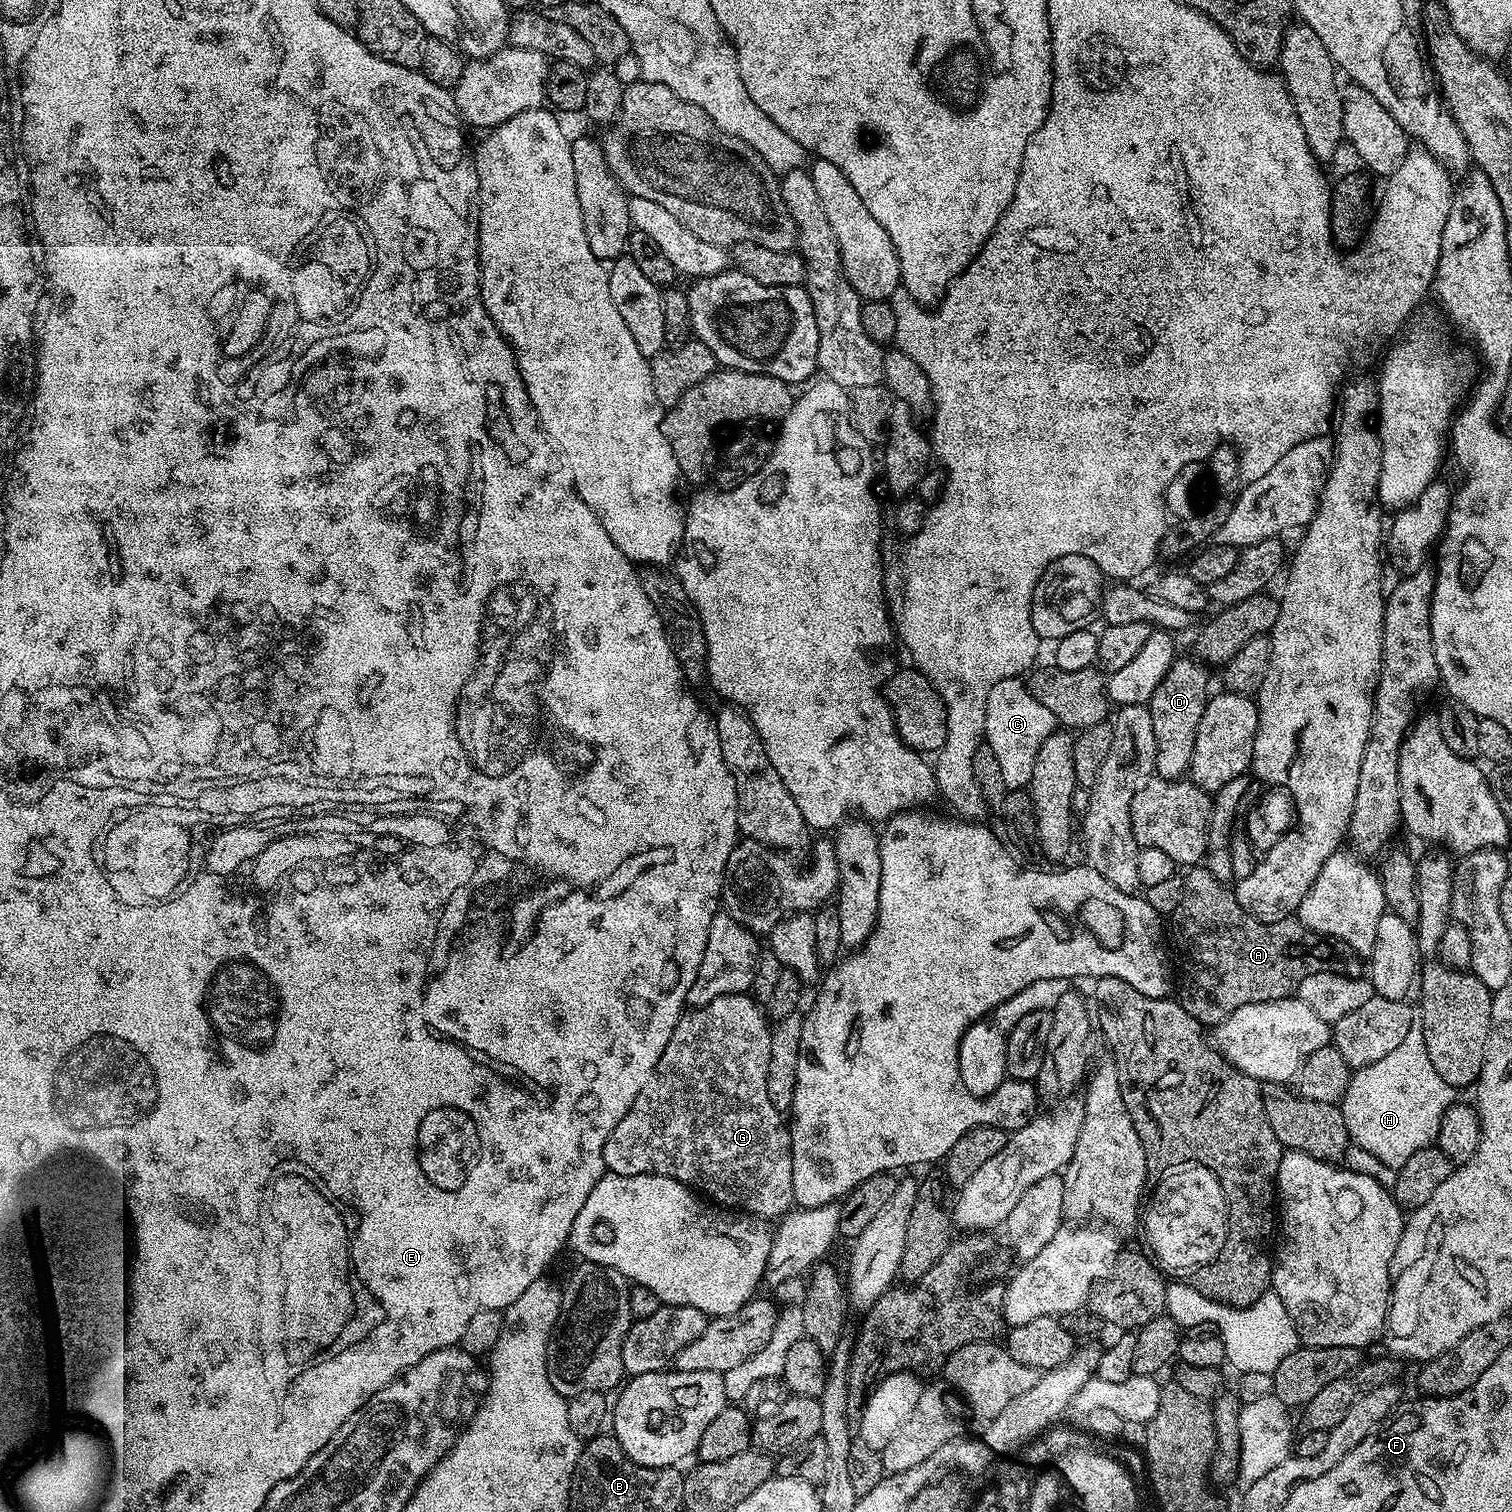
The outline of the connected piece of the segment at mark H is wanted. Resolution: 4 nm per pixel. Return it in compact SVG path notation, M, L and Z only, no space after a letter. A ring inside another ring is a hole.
M1413 1022L1402 1043L1390 1050L1386 1058L1378 1058L1365 1068L1357 1068L1349 1075L1344 1096L1338 1102L1342 1118L1346 1122L1349 1141L1361 1148L1361 1153L1372 1156L1385 1169L1401 1168L1406 1158L1411 1158L1417 1150L1431 1148L1436 1143L1436 1135L1442 1122L1442 1114L1457 1099L1457 1089L1452 1088L1434 1070L1430 1063L1430 1054L1426 1054L1424 1028Z

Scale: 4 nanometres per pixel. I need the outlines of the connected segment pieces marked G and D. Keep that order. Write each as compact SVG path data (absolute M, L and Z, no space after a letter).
M739 992L738 994L726 994L722 998L714 998L701 1008L692 1008L685 1011L679 1022L674 1026L674 1034L670 1034L670 1042L666 1042L666 1050L658 1062L656 1071L642 1086L638 1098L630 1106L630 1110L614 1126L610 1138L604 1147L604 1166L607 1171L614 1174L642 1174L652 1172L656 1176L669 1176L678 1182L687 1184L689 1188L705 1197L711 1198L717 1205L727 1206L732 1210L743 1210L757 1218L780 1218L793 1207L794 1201L794 1174L792 1173L792 1133L785 1117L774 1110L774 1102L770 1102L770 1094L766 1090L766 1074L770 1066L770 1038L772 1028L762 1011L751 995Z
M1176 658L1147 702L1150 718L1154 718L1155 775L1159 779L1181 779L1192 767L1194 738L1198 738L1198 722L1202 722L1202 714L1210 699L1207 671L1209 672L1209 669L1195 658Z

